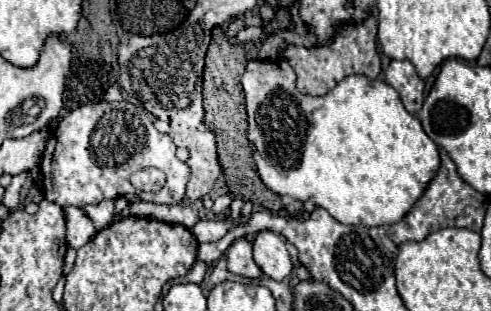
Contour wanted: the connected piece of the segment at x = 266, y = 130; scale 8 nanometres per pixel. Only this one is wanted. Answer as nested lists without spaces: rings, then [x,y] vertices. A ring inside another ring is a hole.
[[[276,59],[276,61],[250,61],[246,65],[246,73],[242,77],[242,87],[244,87],[246,113],[248,113],[248,141],[254,149],[252,157],[254,157],[254,163],[256,163],[262,183],[278,195],[290,195],[298,201],[308,201],[308,199],[314,201],[318,207],[324,207],[336,221],[342,221],[344,225],[362,223],[366,227],[374,227],[374,225],[392,225],[394,221],[400,221],[406,215],[406,209],[410,209],[410,201],[414,201],[414,197],[418,197],[418,193],[422,193],[422,185],[426,185],[426,181],[430,181],[430,173],[434,173],[434,169],[438,169],[436,143],[424,133],[420,121],[404,109],[398,91],[394,87],[390,87],[386,81],[368,79],[364,75],[350,75],[350,77],[344,77],[342,81],[338,81],[336,87],[330,89],[326,95],[312,97],[312,95],[302,95],[296,89],[296,73],[294,73],[292,65],[286,59]]]

